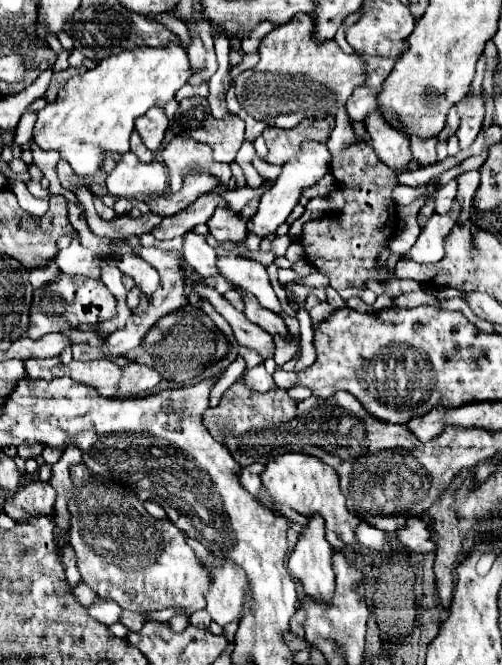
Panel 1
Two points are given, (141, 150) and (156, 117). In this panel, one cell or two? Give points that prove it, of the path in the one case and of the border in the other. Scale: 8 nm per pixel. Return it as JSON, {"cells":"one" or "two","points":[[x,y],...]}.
{"cells":"two","points":[[134,131],[137,131],[141,135],[141,138],[143,139],[143,144],[145,144],[145,146],[147,146],[149,150],[152,150],[156,153]]}

